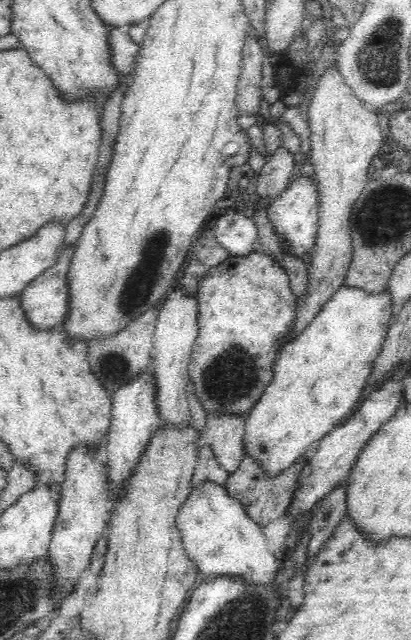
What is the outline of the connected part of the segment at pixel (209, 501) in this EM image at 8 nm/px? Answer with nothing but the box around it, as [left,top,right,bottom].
[176,479,280,585]

